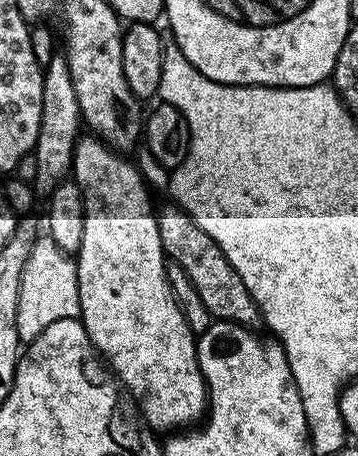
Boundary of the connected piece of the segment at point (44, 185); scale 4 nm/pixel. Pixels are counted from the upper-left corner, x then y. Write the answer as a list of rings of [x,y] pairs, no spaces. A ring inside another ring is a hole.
[[[54,53],[49,66],[44,67],[44,72],[43,120],[39,120],[39,140],[32,154],[35,156],[36,189],[40,193],[42,190],[42,195],[48,196],[60,182],[70,177],[73,153],[83,130],[83,119],[79,108],[79,96],[75,96],[75,84],[71,84],[69,61],[65,59],[64,53]]]

